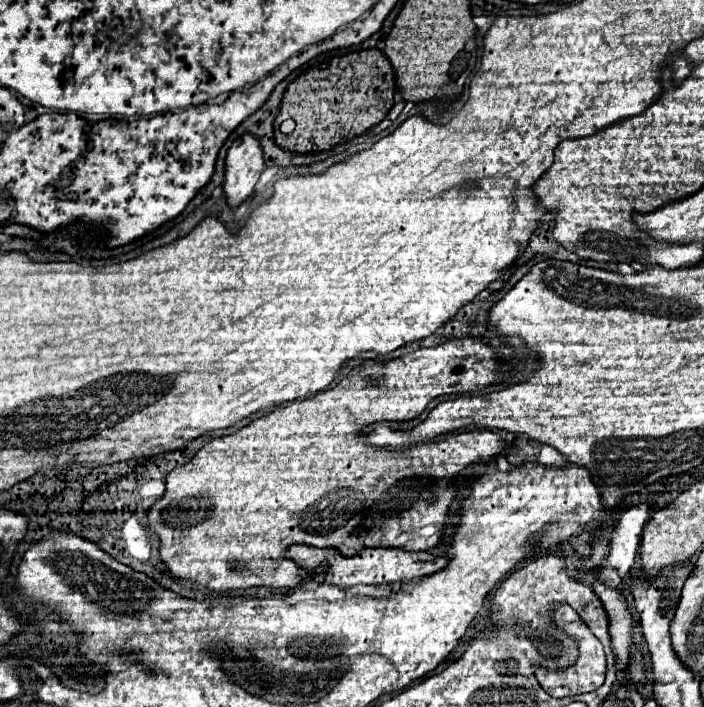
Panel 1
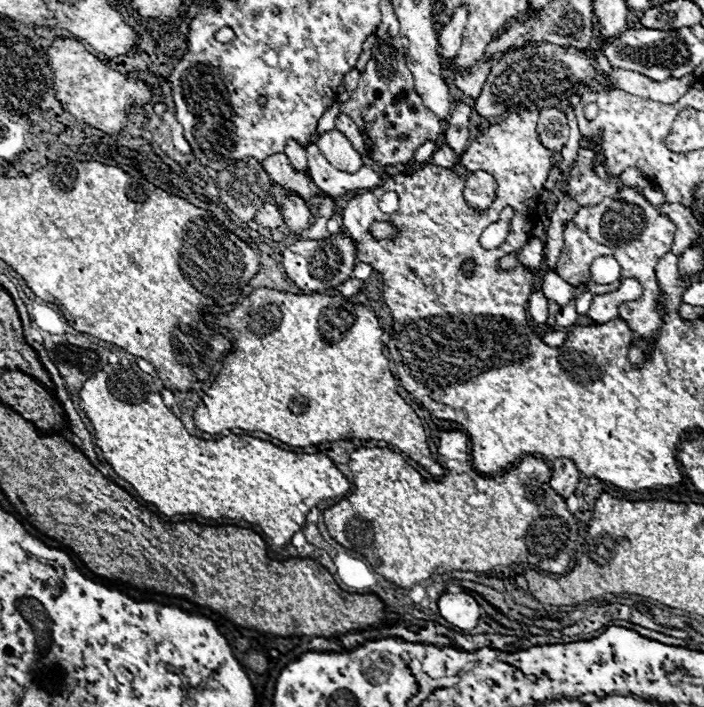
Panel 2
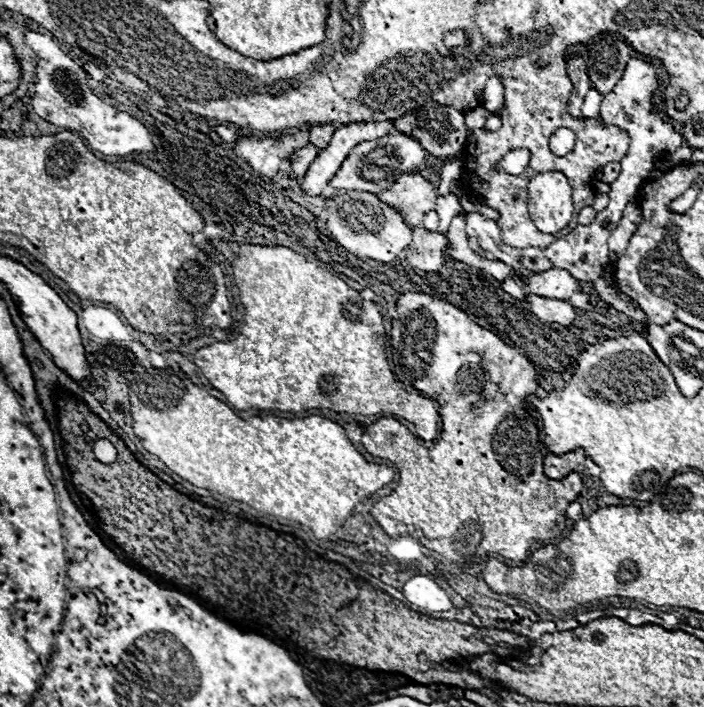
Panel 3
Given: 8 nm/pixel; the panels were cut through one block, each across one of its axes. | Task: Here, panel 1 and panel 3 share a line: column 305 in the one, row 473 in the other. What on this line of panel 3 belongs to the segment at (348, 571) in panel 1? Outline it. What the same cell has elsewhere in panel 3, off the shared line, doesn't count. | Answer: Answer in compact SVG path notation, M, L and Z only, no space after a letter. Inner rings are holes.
M574 450L574 452L568 452L568 454L560 454L560 456L550 452L544 458L544 474L558 480L558 478L574 472L578 464L584 464L584 460L586 460L584 450Z

